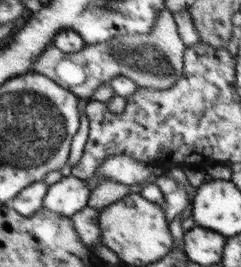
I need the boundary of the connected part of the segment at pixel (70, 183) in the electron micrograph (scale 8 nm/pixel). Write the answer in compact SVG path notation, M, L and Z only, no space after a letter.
M72 175L65 176L48 187L43 207L71 218L87 206L90 193L87 181Z

